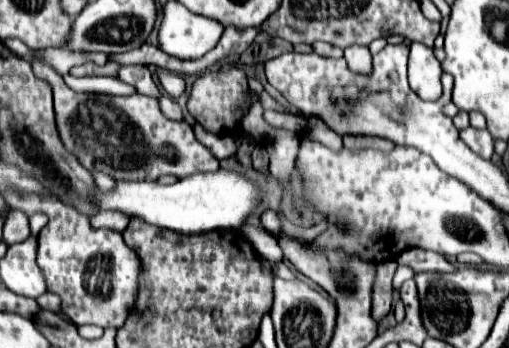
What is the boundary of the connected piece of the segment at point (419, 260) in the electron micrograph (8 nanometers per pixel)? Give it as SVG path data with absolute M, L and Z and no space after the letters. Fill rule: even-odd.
M407 248L397 256L397 264L407 264L419 272L455 272L455 266L437 252L427 252L423 248Z

